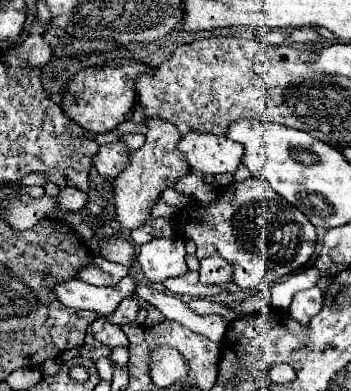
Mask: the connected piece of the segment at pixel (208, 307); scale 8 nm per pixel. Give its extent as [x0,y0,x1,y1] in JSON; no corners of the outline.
[186,299,239,323]

